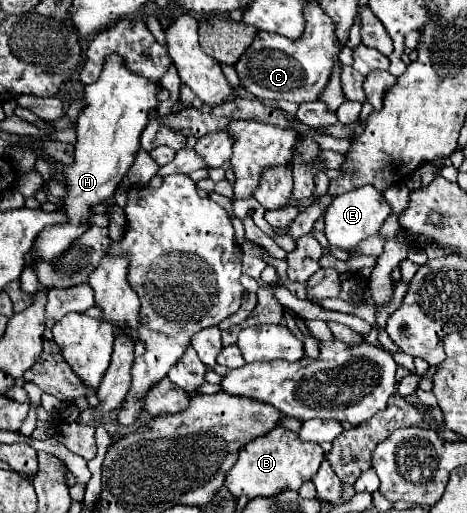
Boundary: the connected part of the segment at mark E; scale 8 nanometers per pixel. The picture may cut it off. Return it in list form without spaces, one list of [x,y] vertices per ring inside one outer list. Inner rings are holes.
[[[363,186],[357,190],[345,192],[341,196],[335,196],[325,212],[325,236],[329,244],[341,248],[343,252],[351,252],[357,244],[361,244],[361,240],[369,238],[371,234],[377,234],[389,214],[391,214],[389,204],[385,202],[383,194],[373,186]]]

